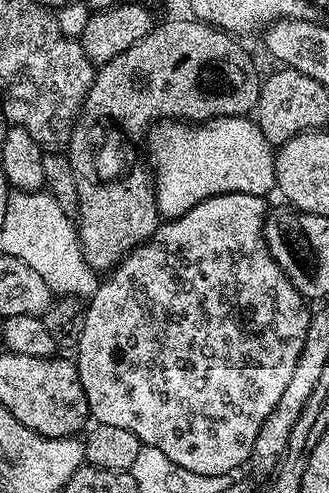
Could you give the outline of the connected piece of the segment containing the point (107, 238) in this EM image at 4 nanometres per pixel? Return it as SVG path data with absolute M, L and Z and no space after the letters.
M196 18L188 19L167 20L164 24L163 21L156 23L151 32L145 38L141 38L141 42L129 46L129 50L125 50L125 54L117 54L117 58L98 65L95 81L83 103L83 111L79 114L79 120L75 124L75 129L71 131L71 139L65 145L65 155L73 166L73 179L77 181L77 202L79 203L77 227L79 230L79 241L83 247L85 262L89 262L89 266L97 274L110 273L111 269L117 267L133 249L140 248L159 229L161 217L159 208L155 205L153 176L149 171L148 165L141 159L140 149L139 152L135 149L135 143L138 140L140 143L146 137L152 125L156 122L166 122L169 120L202 122L204 120L216 120L219 116L247 116L254 113L257 106L261 75L259 76L258 70L255 69L255 64L251 61L250 54L235 41L238 39L232 33L223 31L221 28L216 28Z

